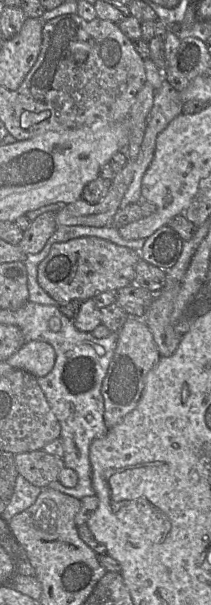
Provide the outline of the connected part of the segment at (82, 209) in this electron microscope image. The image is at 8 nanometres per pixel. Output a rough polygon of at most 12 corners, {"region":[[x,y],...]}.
{"region":[[127,160],[102,201],[56,213],[59,226],[112,226],[136,169]]}

